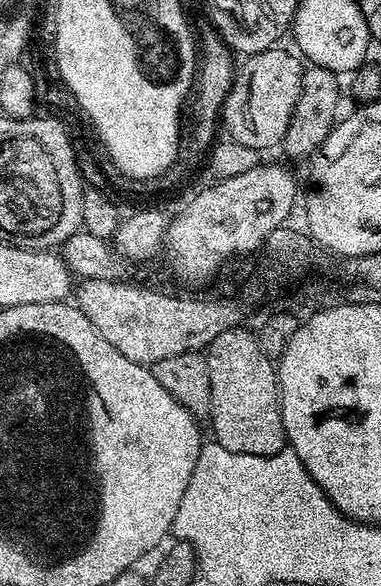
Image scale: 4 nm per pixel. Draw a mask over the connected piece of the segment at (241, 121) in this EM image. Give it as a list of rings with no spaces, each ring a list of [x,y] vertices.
[[[280,49],[247,55],[235,71],[233,86],[223,106],[222,126],[228,129],[227,137],[261,152],[267,152],[271,146],[279,147],[283,143],[294,104],[298,104],[302,90],[305,67],[300,66],[301,59],[291,49]]]

